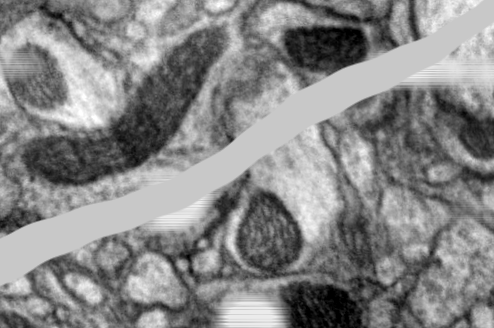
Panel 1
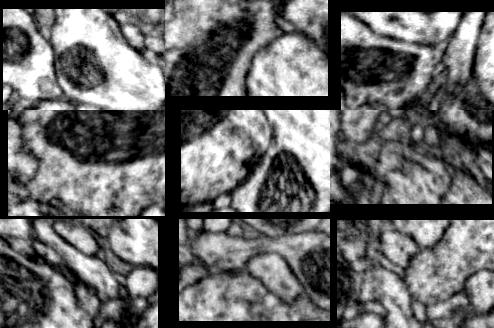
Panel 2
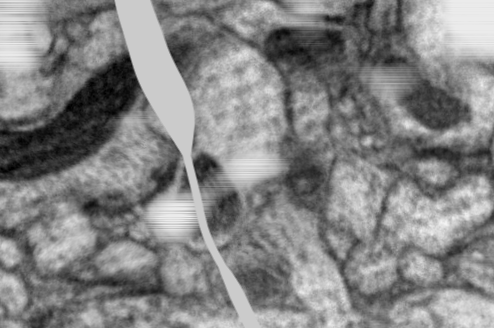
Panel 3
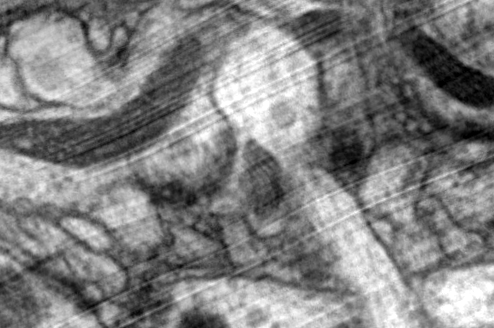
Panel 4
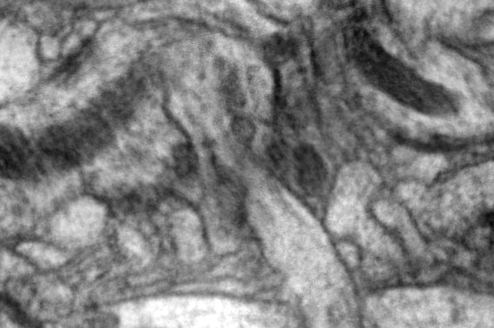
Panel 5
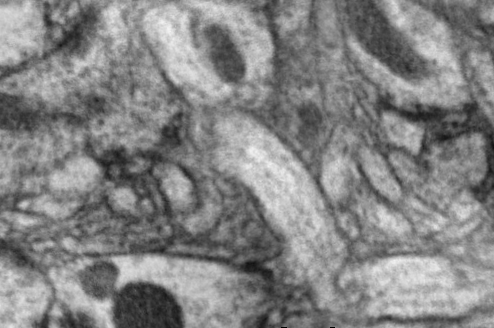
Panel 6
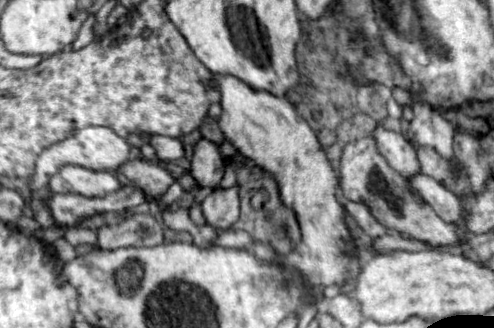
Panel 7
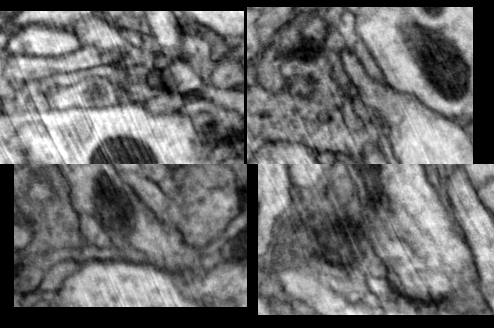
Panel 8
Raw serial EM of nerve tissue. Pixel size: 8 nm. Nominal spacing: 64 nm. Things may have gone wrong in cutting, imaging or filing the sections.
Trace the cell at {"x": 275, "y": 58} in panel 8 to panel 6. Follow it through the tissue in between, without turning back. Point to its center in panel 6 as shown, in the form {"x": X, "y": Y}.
{"x": 56, "y": 37}

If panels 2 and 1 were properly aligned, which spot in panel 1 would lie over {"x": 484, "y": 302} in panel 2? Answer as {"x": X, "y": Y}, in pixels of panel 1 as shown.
{"x": 487, "y": 325}

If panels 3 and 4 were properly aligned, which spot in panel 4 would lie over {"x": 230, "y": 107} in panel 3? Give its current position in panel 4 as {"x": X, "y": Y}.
{"x": 264, "y": 95}

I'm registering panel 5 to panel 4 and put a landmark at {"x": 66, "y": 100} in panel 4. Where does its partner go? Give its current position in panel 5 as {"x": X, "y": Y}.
{"x": 8, "y": 103}

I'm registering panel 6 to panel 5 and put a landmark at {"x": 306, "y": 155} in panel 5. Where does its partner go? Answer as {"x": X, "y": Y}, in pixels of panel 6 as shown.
{"x": 308, "y": 111}

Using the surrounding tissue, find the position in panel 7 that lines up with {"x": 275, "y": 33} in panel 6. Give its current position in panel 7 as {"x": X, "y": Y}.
{"x": 300, "y": 18}

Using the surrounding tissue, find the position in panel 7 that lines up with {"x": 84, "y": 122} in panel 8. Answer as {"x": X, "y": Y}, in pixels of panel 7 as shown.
{"x": 136, "y": 264}

